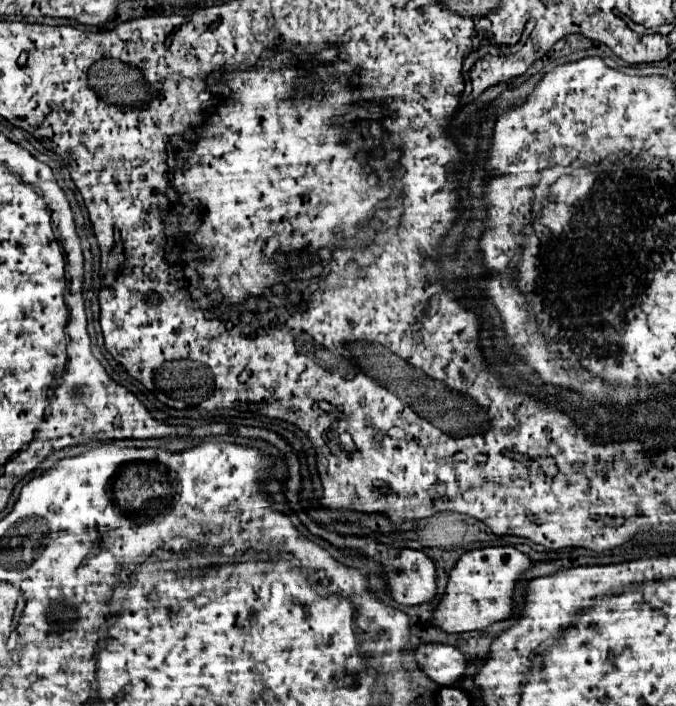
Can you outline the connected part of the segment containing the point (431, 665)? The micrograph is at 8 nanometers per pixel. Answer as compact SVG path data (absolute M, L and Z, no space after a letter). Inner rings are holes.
M423 643L417 647L417 663L435 683L453 687L463 681L469 659L453 645Z

